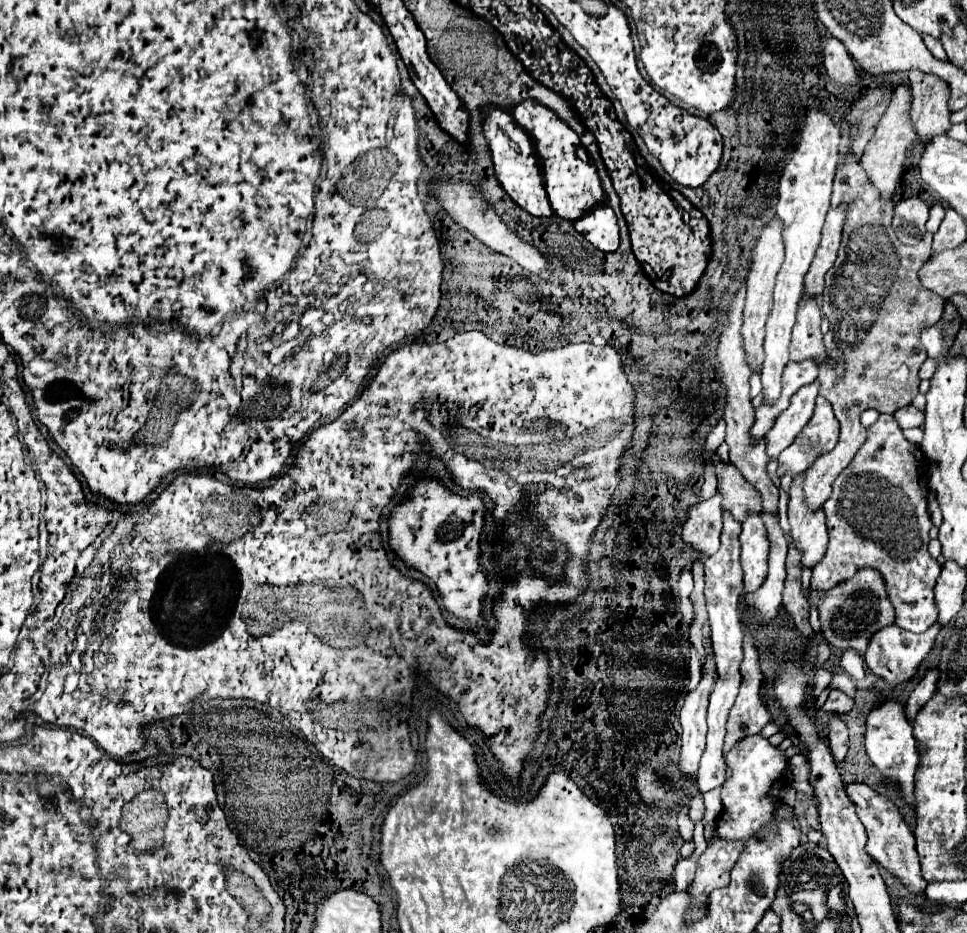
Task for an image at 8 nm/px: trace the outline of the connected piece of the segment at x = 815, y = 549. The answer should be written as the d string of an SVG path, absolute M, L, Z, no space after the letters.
M796 475L792 489L790 489L790 503L788 503L788 519L790 519L790 535L794 547L802 553L800 567L812 569L828 549L828 531L826 531L826 517L824 511L810 511L804 503L802 493L804 475Z

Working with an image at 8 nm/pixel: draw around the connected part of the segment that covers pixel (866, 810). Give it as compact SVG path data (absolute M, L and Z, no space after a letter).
M864 783L846 785L846 793L848 793L850 801L854 803L856 815L866 829L866 837L868 837L866 851L870 853L870 857L876 863L880 863L892 877L896 877L910 893L914 893L914 895L922 893L928 883L922 879L922 873L920 873L920 861L918 861L918 853L916 853L914 833L908 827L908 823L902 819L898 807L890 799L878 795L872 787L868 787Z

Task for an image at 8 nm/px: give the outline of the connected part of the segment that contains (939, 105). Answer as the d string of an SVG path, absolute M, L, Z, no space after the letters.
M910 71L908 81L912 87L912 107L910 119L918 135L918 143L932 141L940 133L948 133L950 129L950 111L948 111L948 95L950 89L944 81L934 75L924 75L920 71Z

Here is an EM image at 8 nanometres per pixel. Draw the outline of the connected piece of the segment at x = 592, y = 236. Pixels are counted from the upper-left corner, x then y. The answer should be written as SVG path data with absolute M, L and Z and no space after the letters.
M600 205L574 221L576 231L604 253L614 253L620 245L620 227L614 211L608 205Z

